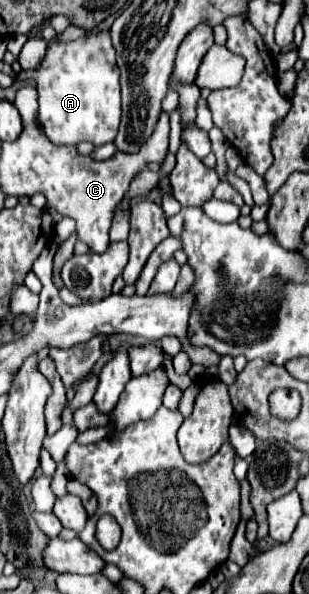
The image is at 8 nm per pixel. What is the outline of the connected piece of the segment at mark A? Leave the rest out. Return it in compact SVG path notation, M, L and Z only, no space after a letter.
M109 32L89 34L69 44L53 44L37 70L21 72L19 76L21 80L37 80L39 120L53 144L91 142L103 146L115 140L121 122L121 90Z

